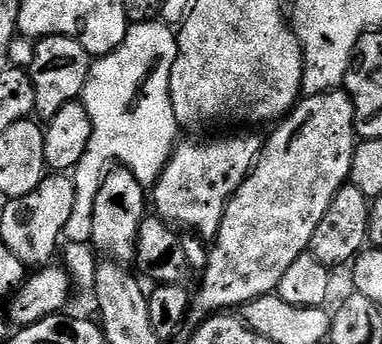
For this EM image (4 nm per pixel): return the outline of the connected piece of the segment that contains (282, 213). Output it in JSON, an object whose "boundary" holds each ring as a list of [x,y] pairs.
{"boundary":[[[336,90],[300,99],[271,130],[271,137],[266,137],[251,173],[227,203],[219,232],[207,253],[207,266],[202,269],[199,289],[193,292],[193,303],[189,309],[192,321],[202,322],[262,296],[272,295],[278,289],[285,270],[289,270],[289,266],[293,266],[293,262],[310,249],[313,230],[317,230],[321,218],[325,218],[329,202],[333,202],[337,190],[341,190],[351,179],[357,137],[353,102],[346,91]]]}

